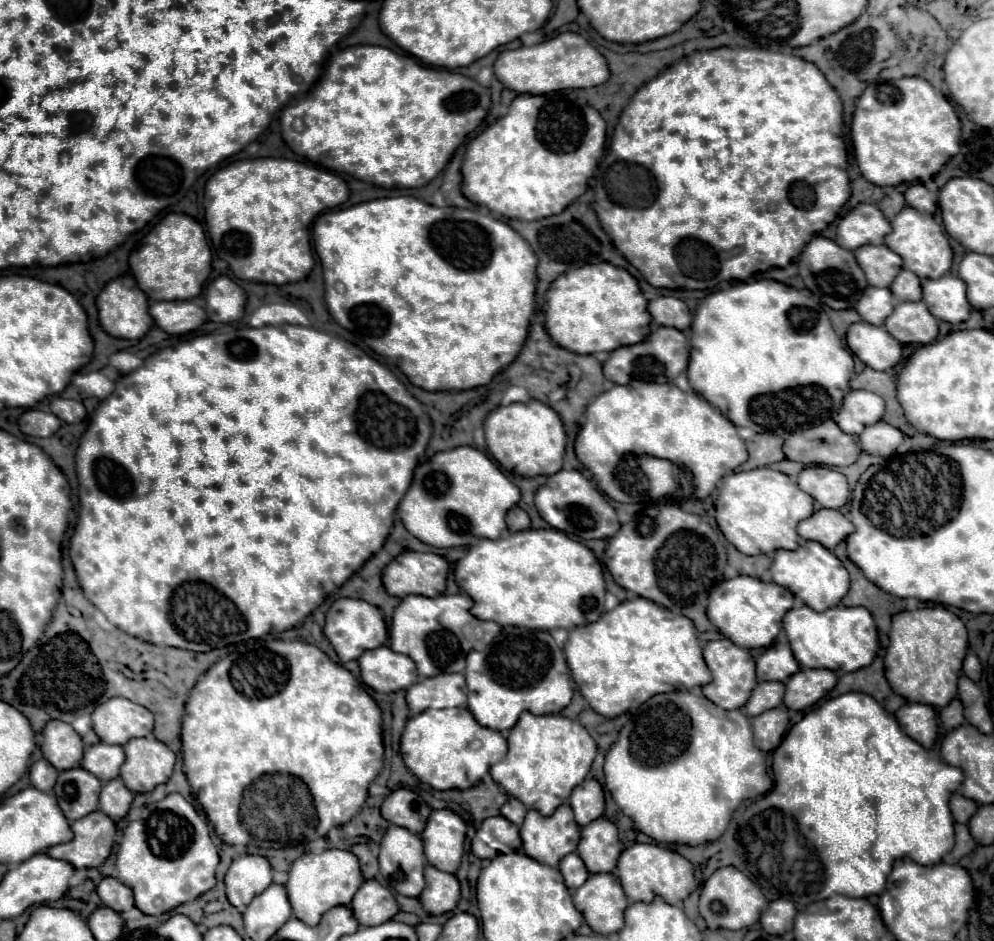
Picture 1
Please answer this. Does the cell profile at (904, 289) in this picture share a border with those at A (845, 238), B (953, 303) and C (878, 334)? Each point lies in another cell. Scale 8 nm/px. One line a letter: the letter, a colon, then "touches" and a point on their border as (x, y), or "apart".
A: apart
B: touches (922, 289)
C: apart

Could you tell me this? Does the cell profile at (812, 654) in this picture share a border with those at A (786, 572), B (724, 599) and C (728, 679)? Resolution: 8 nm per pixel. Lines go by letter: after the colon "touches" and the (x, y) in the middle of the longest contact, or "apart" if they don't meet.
A: touches (820, 610)
B: touches (783, 617)
C: apart

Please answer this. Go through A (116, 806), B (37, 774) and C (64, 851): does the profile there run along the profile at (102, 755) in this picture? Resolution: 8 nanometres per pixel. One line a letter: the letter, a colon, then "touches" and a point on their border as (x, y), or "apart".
A: touches (111, 779)
B: apart
C: apart

